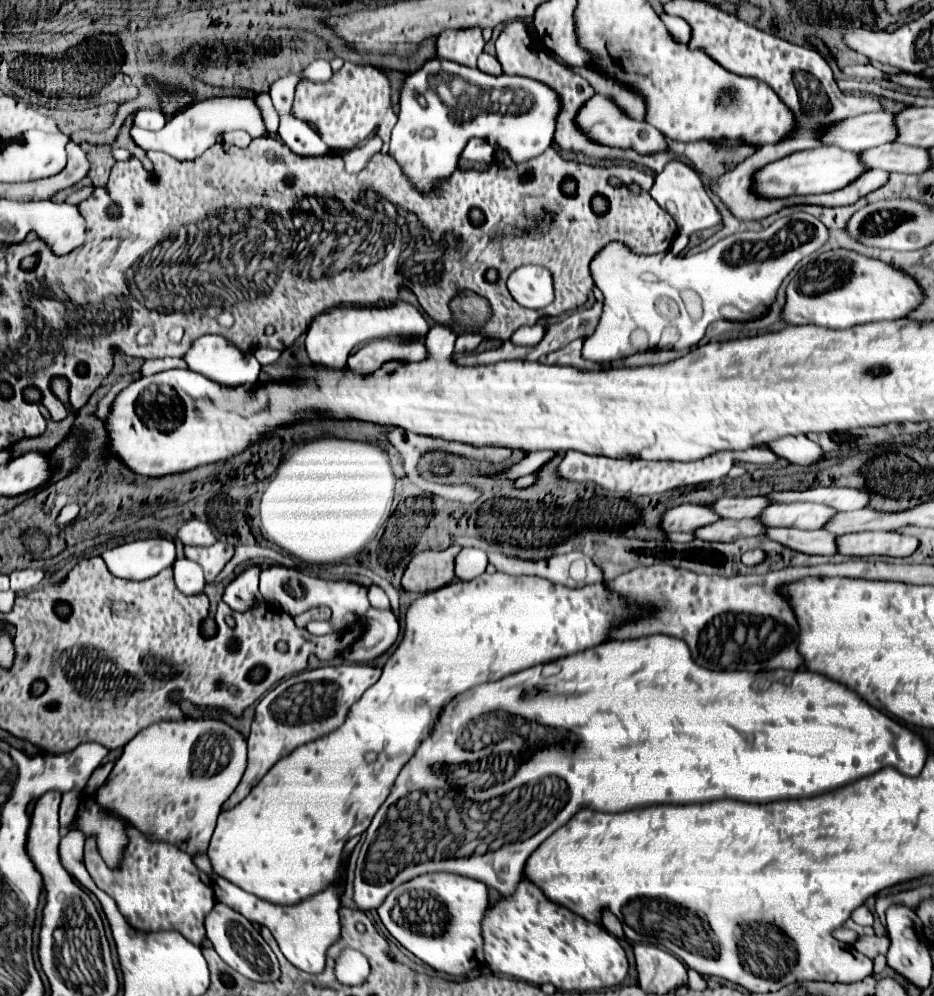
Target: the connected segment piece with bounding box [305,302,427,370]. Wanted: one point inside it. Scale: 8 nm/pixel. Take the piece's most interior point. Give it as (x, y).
(332, 336)

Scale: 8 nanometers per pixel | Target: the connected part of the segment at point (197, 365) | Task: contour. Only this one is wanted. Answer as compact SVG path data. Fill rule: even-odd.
M201 336L193 342L191 350L183 356L183 360L189 364L189 370L199 372L209 380L215 380L215 384L223 388L251 388L261 372L261 364L253 356L241 356L241 352L231 346L223 336Z

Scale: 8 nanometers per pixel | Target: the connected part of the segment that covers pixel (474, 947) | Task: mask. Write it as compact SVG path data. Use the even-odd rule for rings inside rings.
M423 874L395 888L377 908L389 934L419 960L439 972L465 976L473 962L483 966L481 918L487 908L487 886L457 874Z

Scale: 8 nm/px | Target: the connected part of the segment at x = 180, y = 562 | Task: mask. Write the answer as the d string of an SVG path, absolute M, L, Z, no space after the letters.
M177 558L173 562L173 574L175 574L175 584L183 594L199 594L205 586L203 570L197 562L187 560L187 558Z

